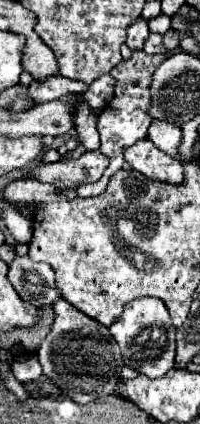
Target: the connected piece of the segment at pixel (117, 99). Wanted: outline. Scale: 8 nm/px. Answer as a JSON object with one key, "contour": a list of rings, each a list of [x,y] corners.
{"contour":[[[134,51],[130,59],[120,61],[110,75],[116,79],[116,87],[114,87],[114,99],[102,109],[102,113],[98,115],[98,131],[100,131],[100,141],[102,147],[100,151],[110,159],[110,165],[106,167],[104,177],[100,177],[100,181],[90,183],[90,185],[82,185],[76,193],[78,197],[96,197],[100,193],[104,193],[110,177],[114,173],[118,173],[122,169],[122,153],[124,149],[128,149],[130,145],[134,145],[136,141],[144,139],[148,133],[148,127],[152,123],[152,119],[146,115],[148,107],[150,107],[150,79],[152,73],[158,69],[158,65],[166,59],[166,55],[146,55],[144,51]]]}

